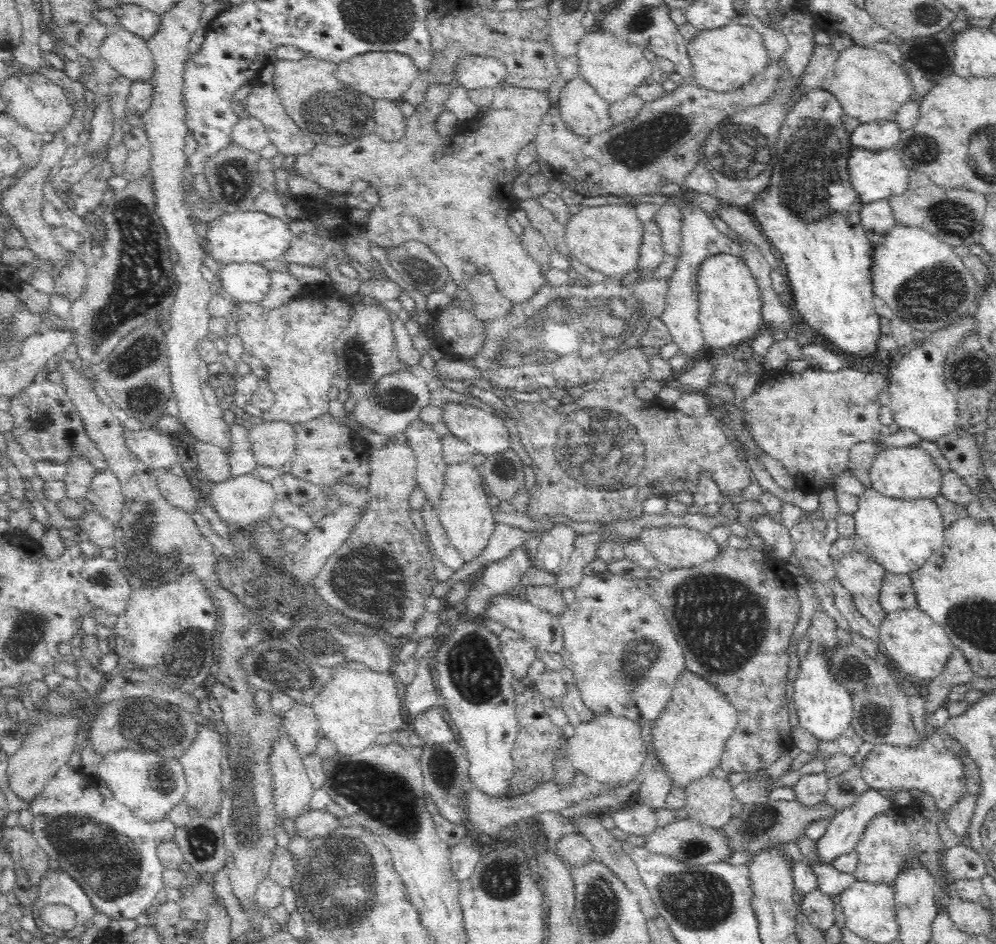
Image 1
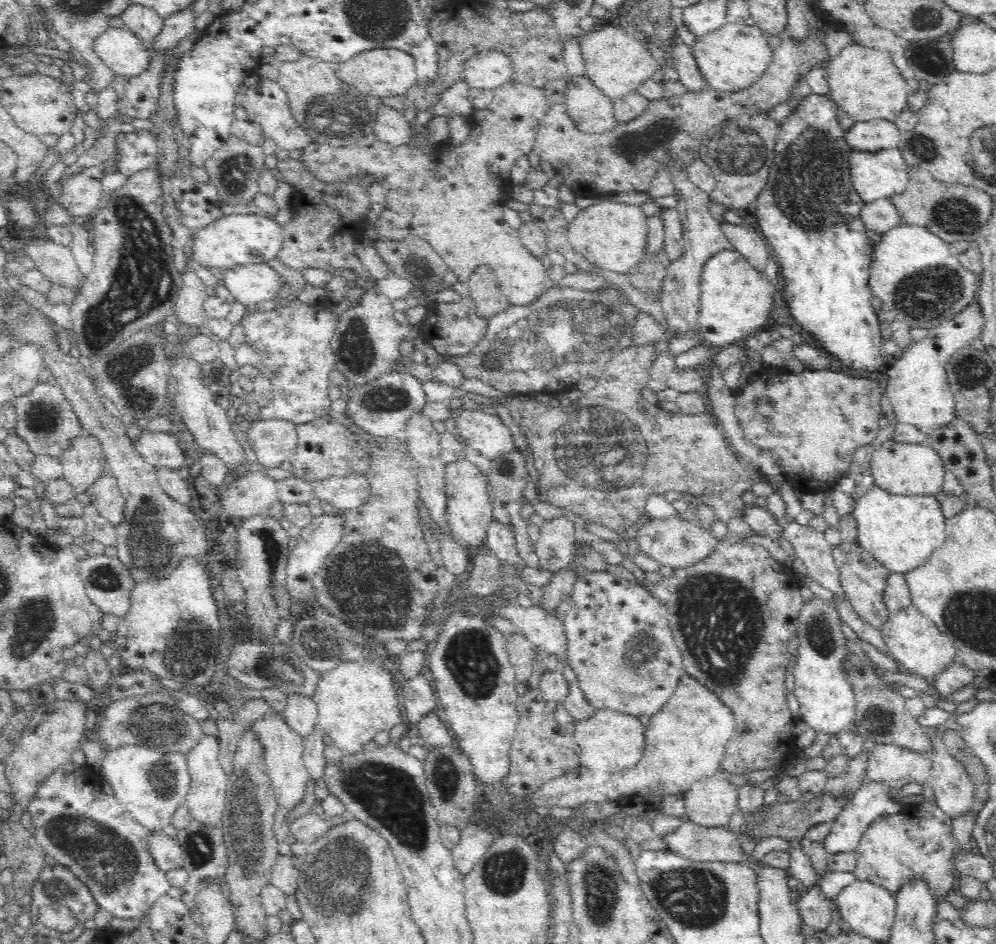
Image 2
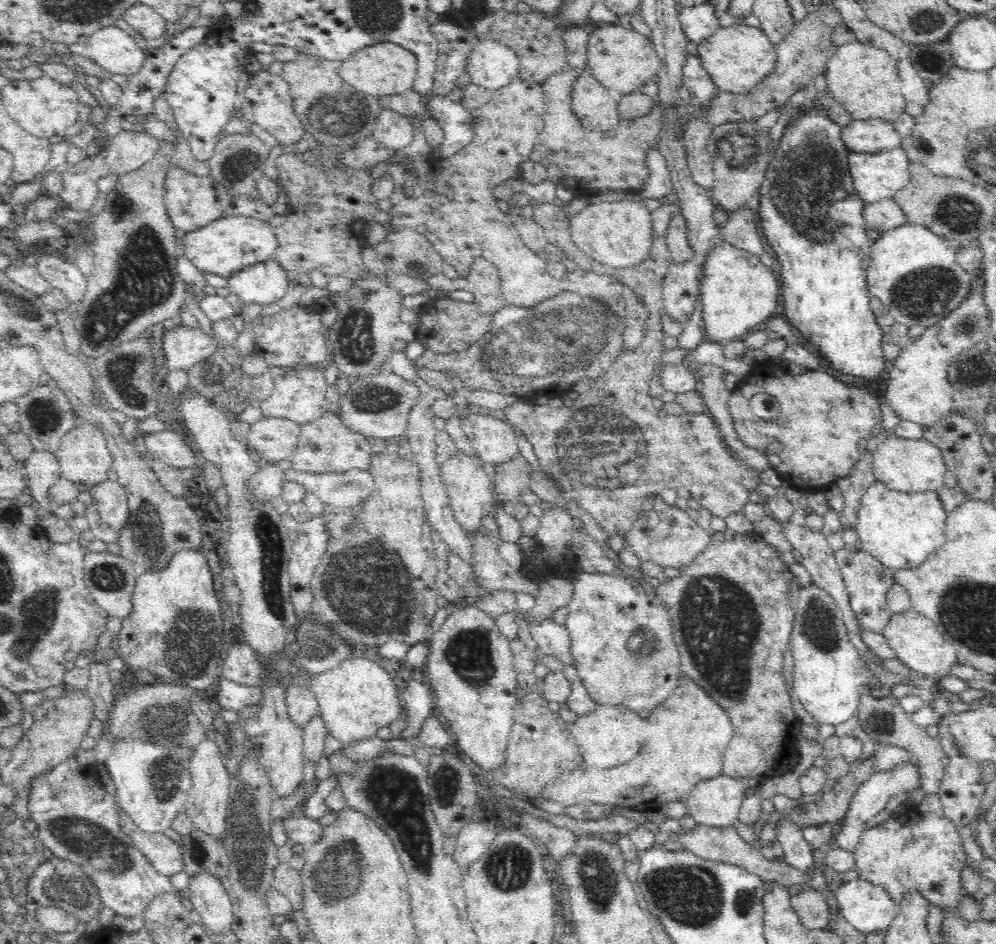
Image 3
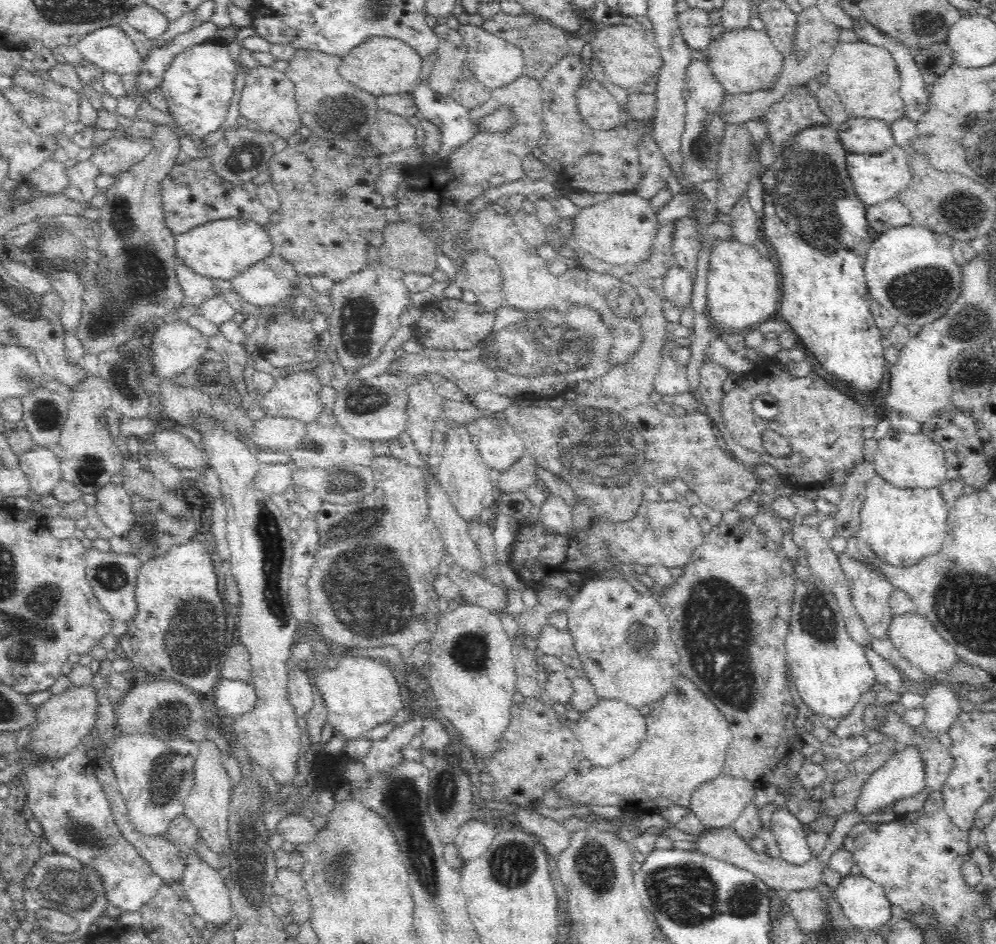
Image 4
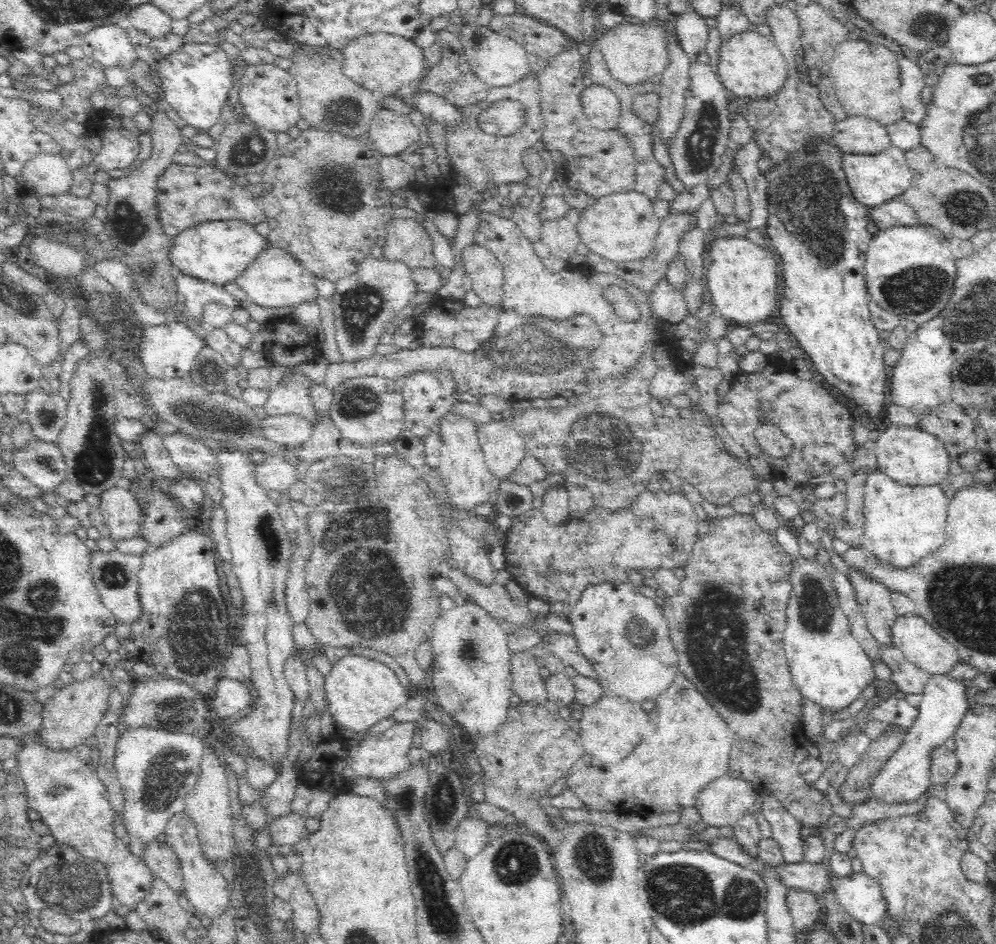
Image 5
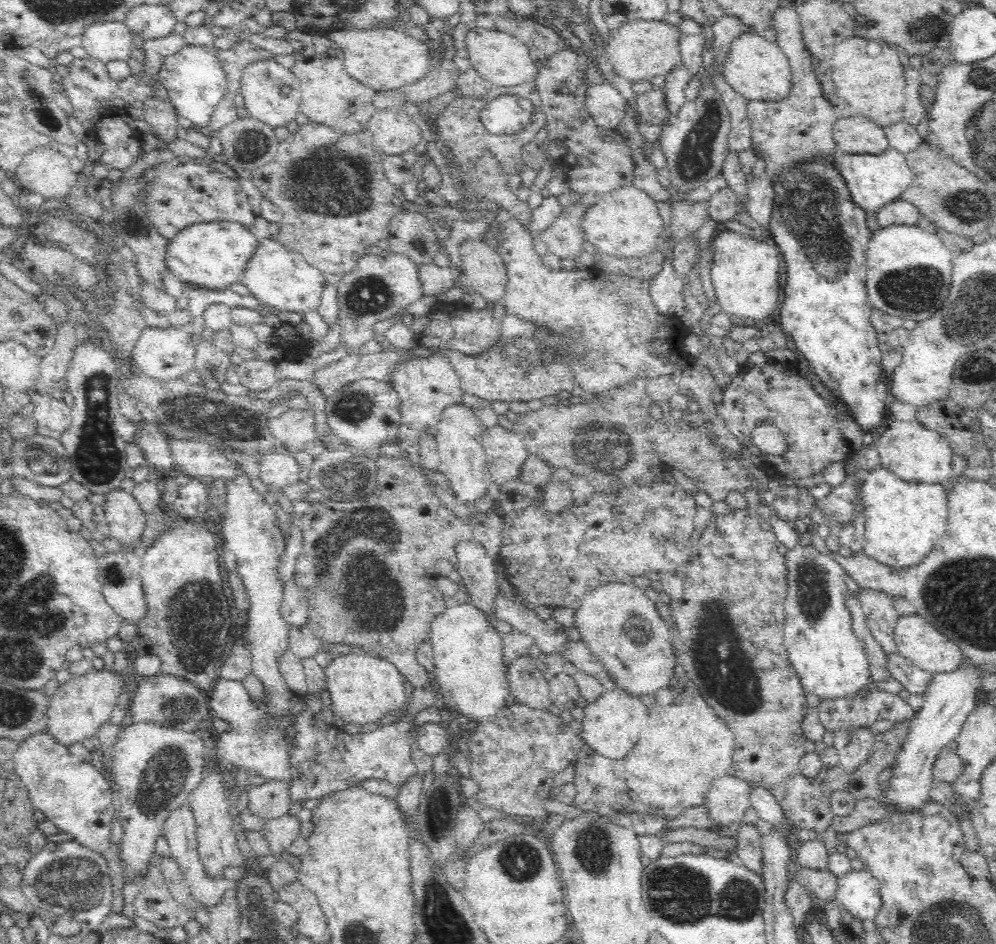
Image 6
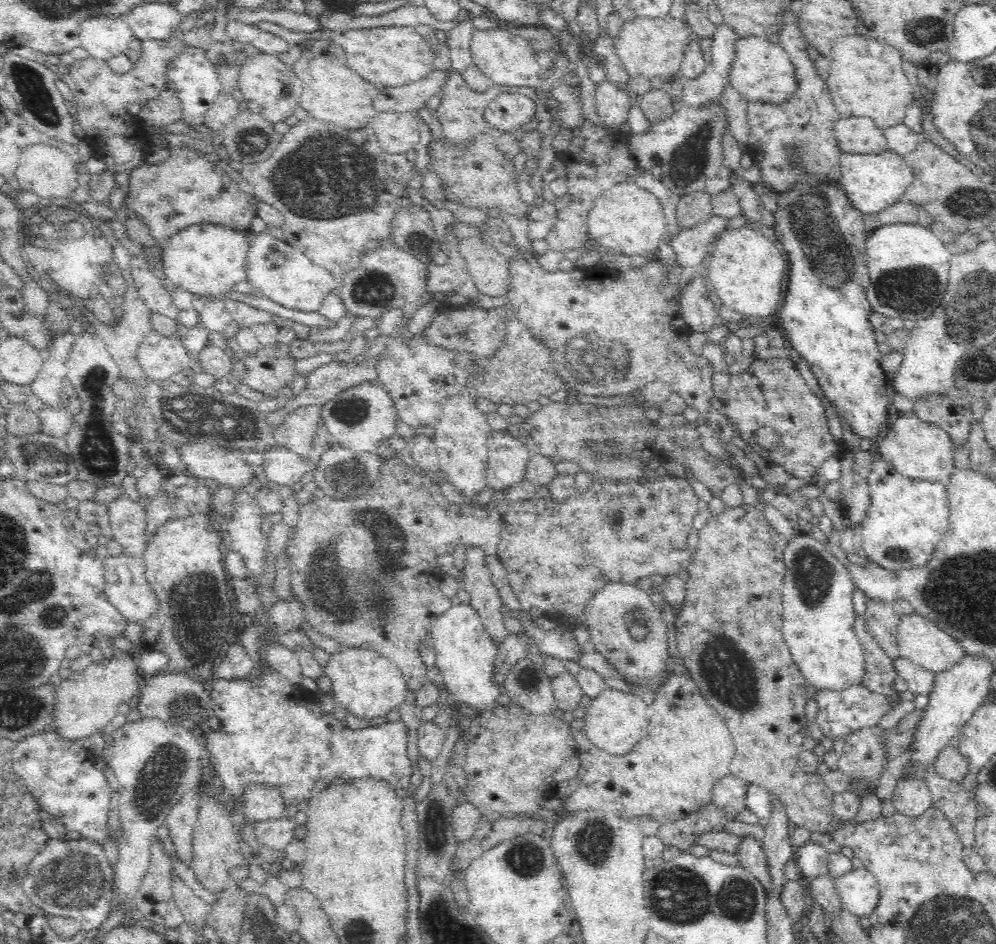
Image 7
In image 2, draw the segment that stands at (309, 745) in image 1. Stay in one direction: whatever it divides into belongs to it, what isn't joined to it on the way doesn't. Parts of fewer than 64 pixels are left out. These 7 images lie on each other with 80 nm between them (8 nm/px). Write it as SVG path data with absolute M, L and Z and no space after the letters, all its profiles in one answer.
M287 693L286 704L282 710L284 719L298 732L303 740L314 730L317 723L318 705L313 697L304 693Z

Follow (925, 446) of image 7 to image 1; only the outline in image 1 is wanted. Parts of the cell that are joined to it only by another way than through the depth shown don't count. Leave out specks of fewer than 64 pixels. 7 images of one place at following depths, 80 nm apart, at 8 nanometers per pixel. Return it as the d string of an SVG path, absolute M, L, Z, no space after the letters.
M909 445L877 451L869 470L869 477L872 487L886 496L902 499L918 497L933 499L941 493L943 472L930 451L918 445Z

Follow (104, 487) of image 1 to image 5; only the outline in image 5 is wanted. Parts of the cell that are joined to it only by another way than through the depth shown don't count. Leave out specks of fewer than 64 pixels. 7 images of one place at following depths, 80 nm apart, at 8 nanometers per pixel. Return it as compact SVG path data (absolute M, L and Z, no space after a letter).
M114 486L114 488L110 488L110 490L106 490L106 492L102 492L98 496L101 498L101 504L98 506L98 509L101 512L102 520L110 529L110 538L114 542L140 538L140 532L142 526L144 526L144 512L142 512L142 508L132 490Z

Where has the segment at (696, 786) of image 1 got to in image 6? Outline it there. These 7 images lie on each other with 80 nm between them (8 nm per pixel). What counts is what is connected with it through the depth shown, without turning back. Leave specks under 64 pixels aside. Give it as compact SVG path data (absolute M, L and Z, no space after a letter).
M730 774L713 780L706 807L712 811L716 824L738 822L750 808L751 786L745 780Z

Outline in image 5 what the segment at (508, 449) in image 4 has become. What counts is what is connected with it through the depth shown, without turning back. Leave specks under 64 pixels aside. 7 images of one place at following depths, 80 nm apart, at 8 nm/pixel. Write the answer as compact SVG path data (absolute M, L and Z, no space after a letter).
M492 420L488 423L478 423L478 438L489 471L502 481L513 476L526 456L525 442L520 433L508 422Z

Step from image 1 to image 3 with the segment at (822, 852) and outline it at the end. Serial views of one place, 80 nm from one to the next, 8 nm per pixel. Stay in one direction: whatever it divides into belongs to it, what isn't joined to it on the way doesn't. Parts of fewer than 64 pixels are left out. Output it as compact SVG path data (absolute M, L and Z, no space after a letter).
M912 759L903 760L901 763L894 765L892 768L876 771L864 784L861 784L852 798L848 814L844 816L844 826L836 838L838 847L853 852L859 841L859 836L864 831L864 826L871 818L874 818L881 810L886 808L890 796L898 796L898 794L912 794L914 790L921 788L921 772L918 770L917 761Z

